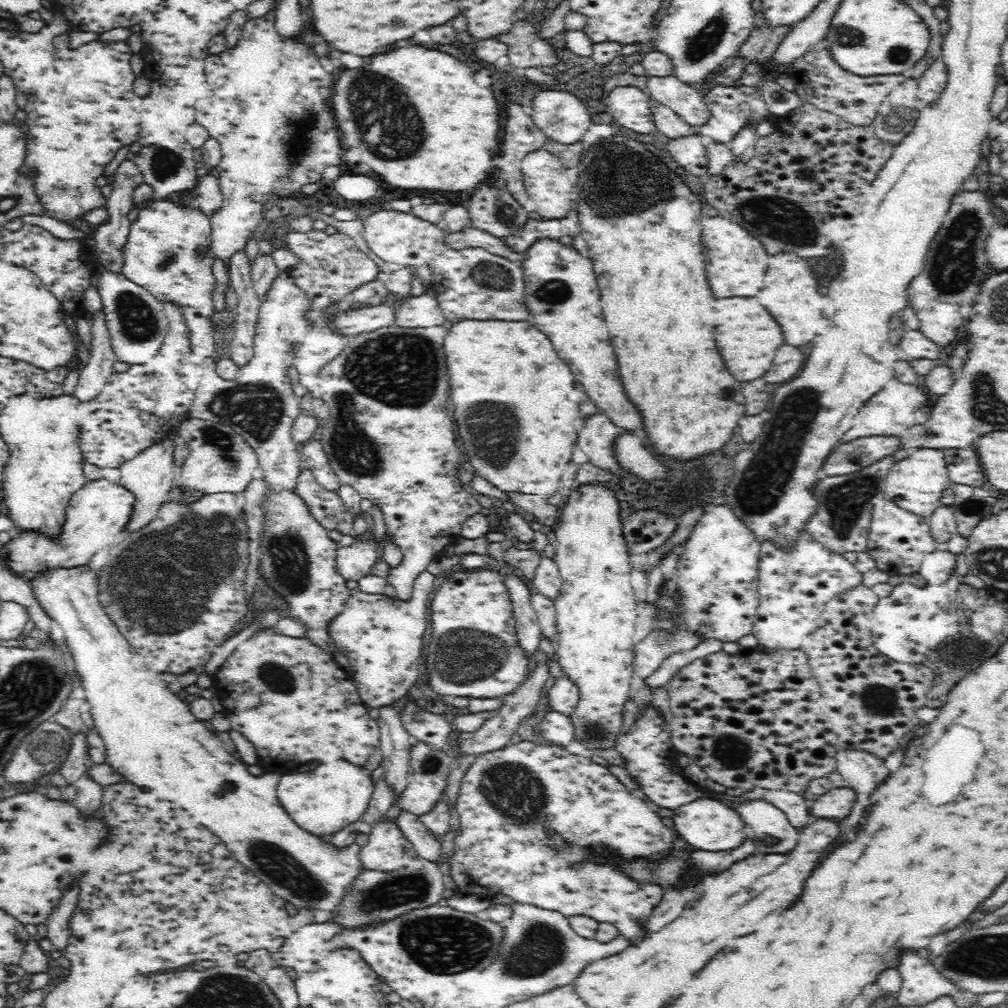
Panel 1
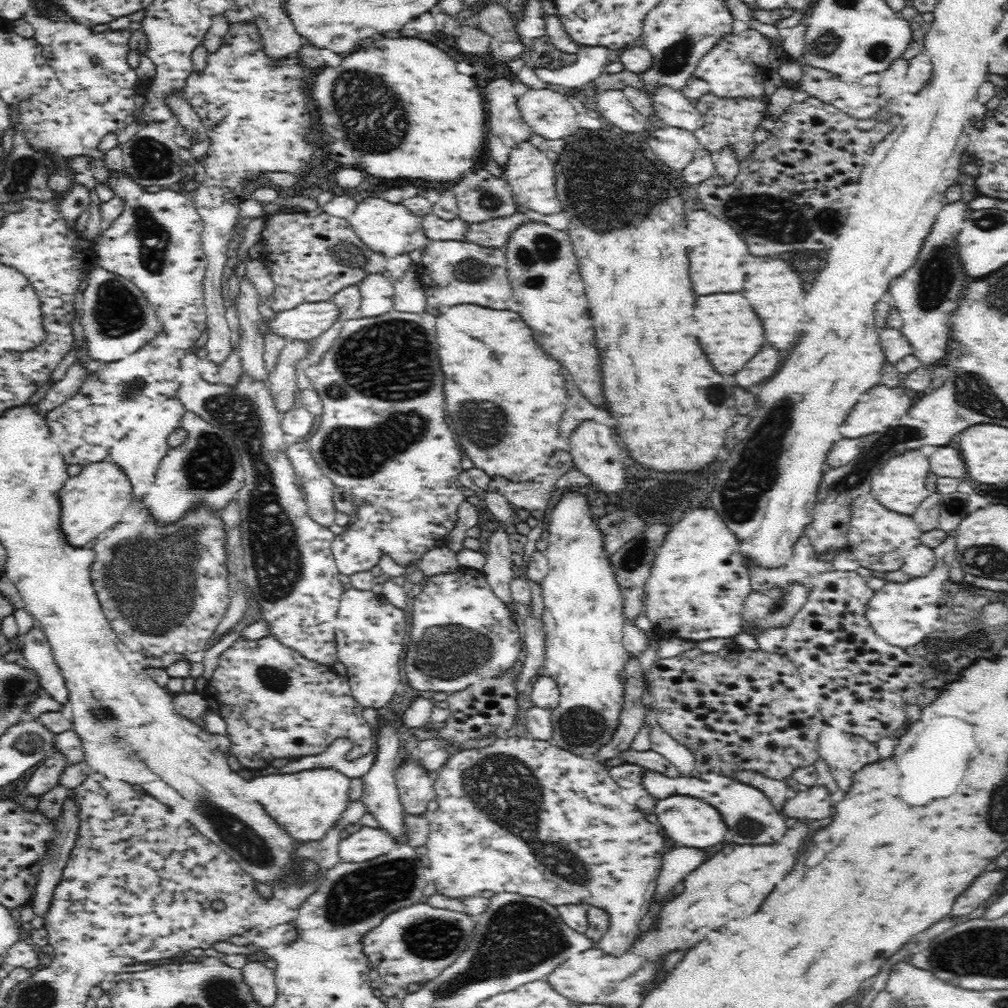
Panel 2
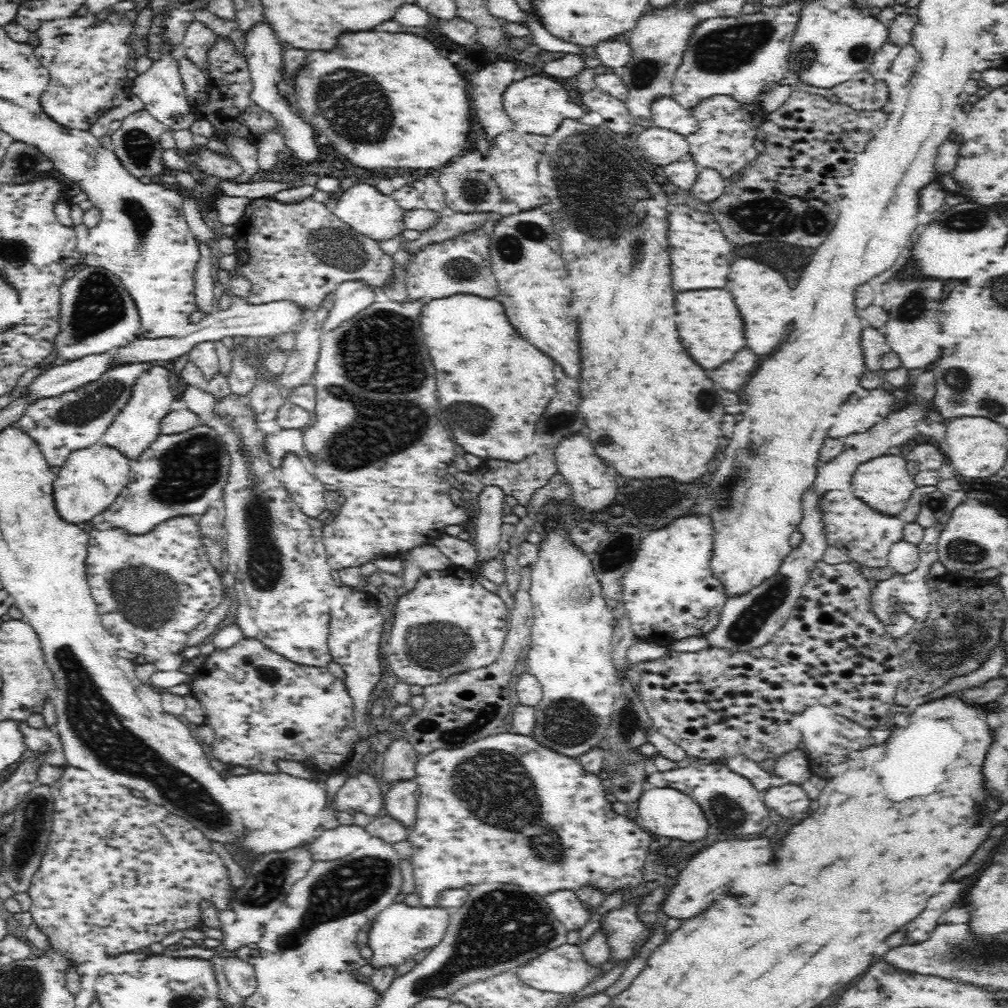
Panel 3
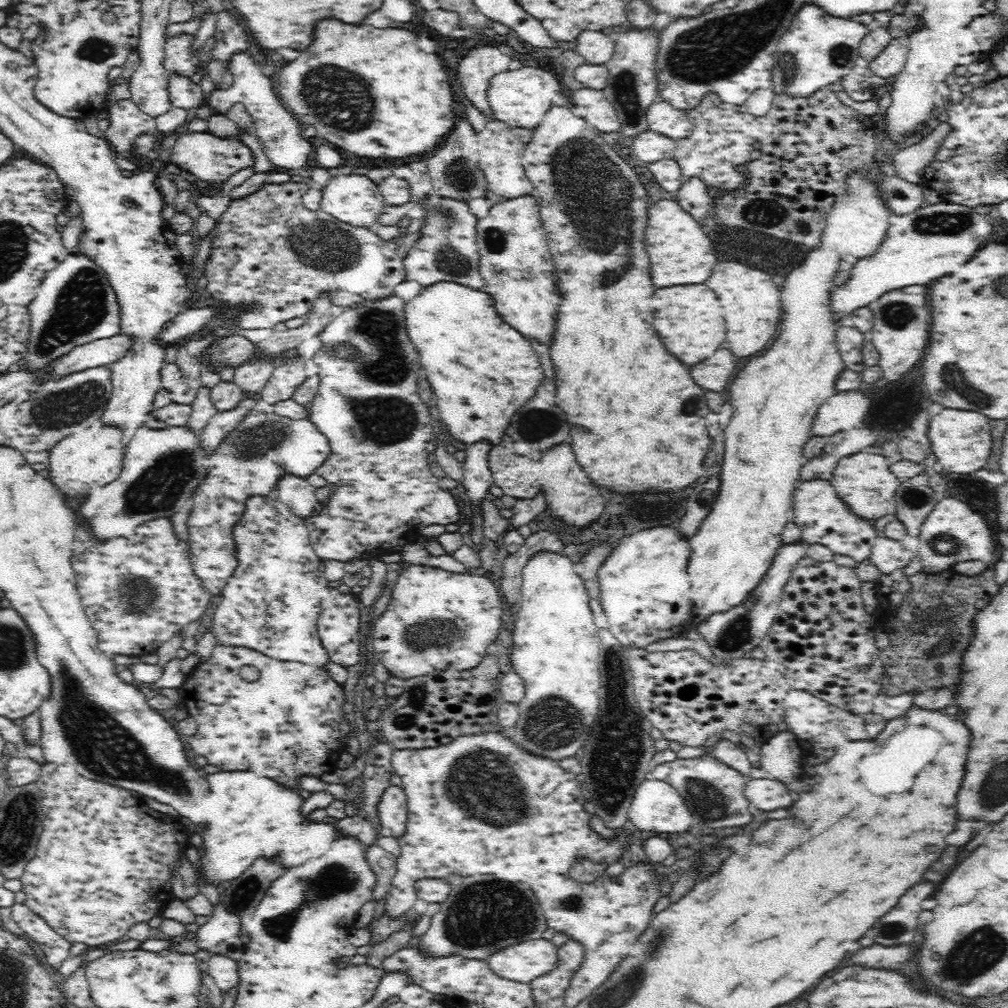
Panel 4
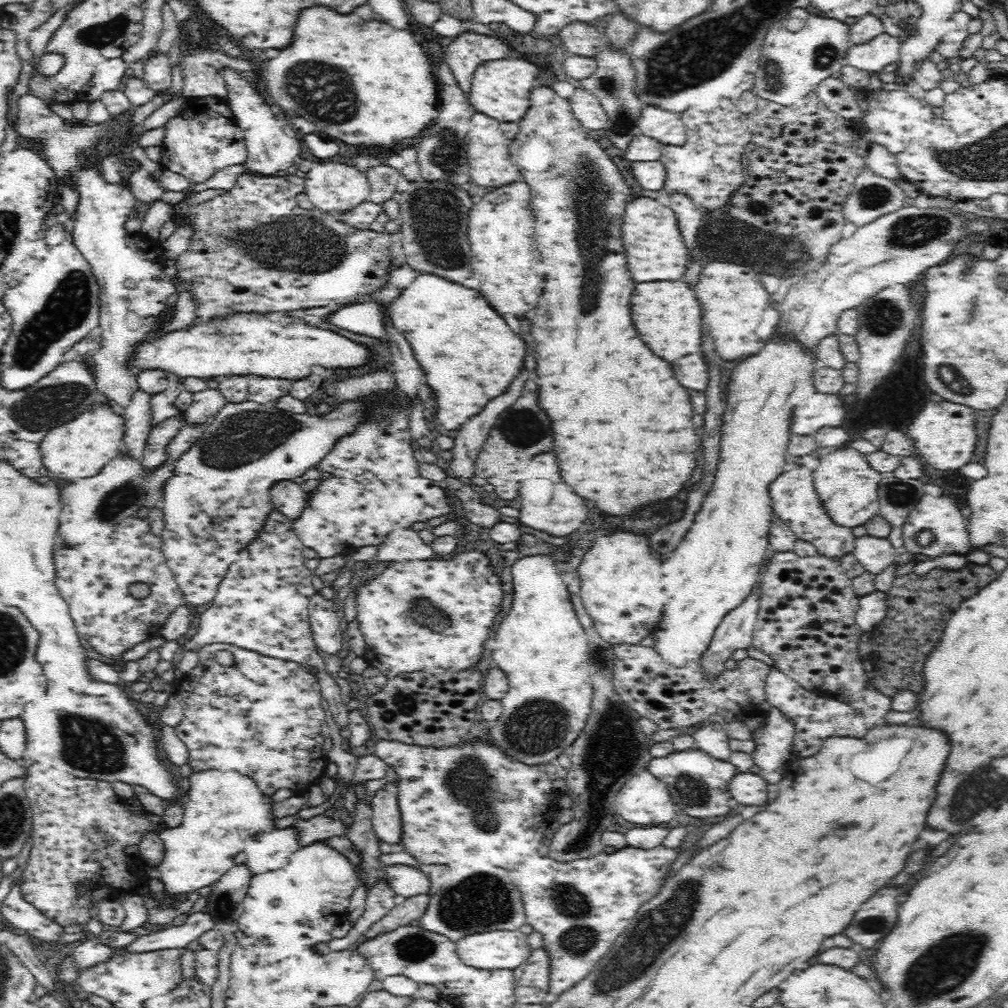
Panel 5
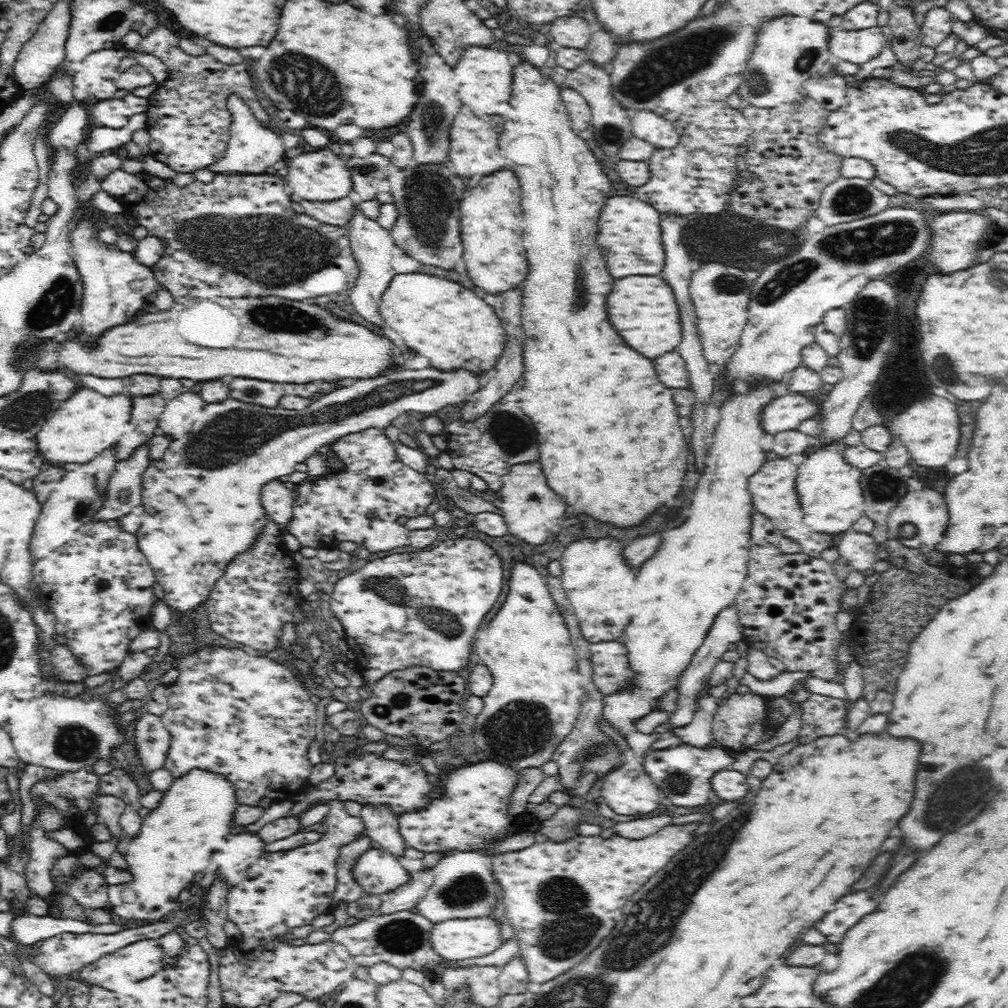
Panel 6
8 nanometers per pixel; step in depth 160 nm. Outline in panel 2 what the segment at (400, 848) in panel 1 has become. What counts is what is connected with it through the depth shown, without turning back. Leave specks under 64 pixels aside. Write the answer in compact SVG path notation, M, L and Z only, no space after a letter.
M363 826L339 840L337 855L339 860L346 862L365 861L389 851L394 843L396 839L385 830Z

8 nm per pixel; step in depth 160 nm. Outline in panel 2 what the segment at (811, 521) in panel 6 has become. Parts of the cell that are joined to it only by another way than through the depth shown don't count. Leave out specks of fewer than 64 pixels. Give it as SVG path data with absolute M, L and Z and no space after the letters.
M918 451L901 452L890 457L877 471L870 474L868 478L870 496L874 496L884 508L892 512L911 515L916 507L931 494L925 486L929 472L926 456Z

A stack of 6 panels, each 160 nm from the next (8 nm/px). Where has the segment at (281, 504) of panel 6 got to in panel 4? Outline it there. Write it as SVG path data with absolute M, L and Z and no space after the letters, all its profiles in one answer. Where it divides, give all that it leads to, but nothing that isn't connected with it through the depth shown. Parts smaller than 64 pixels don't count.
M295 476L282 477L268 498L284 503L296 516L304 518L316 510L319 501L315 495L316 488L306 479Z

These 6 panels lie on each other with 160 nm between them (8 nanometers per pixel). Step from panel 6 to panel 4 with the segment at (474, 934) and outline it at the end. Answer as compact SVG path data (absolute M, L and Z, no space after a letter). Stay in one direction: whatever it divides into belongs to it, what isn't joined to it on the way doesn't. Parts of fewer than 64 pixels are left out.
M544 938L522 939L495 948L481 962L502 978L529 984L531 978L556 966L555 948Z

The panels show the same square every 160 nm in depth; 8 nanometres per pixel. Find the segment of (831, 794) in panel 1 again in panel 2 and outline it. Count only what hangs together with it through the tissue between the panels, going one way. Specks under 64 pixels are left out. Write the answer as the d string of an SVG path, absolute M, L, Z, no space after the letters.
M818 785L806 788L806 790L798 790L794 796L783 800L779 812L796 821L828 818L830 804L826 802L826 796L830 794L828 789Z

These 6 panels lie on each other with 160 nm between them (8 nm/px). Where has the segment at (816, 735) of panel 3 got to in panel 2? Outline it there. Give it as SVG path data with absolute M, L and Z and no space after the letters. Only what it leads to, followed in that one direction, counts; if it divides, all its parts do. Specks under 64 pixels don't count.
M820 726L817 751L829 768L844 770L846 764L868 764L880 759L876 744L858 734L848 733L835 726Z

